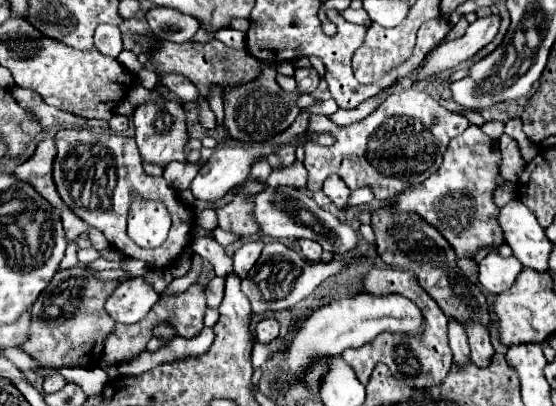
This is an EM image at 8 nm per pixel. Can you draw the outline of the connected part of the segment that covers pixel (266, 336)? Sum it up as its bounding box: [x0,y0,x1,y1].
[254,318,280,344]

